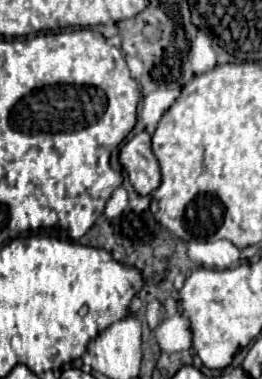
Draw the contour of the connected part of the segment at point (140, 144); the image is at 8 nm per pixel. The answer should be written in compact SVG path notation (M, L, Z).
M142 132L134 136L128 144L124 144L124 148L120 150L120 164L128 172L130 182L140 196L152 194L162 182L162 172L152 152L148 132Z

